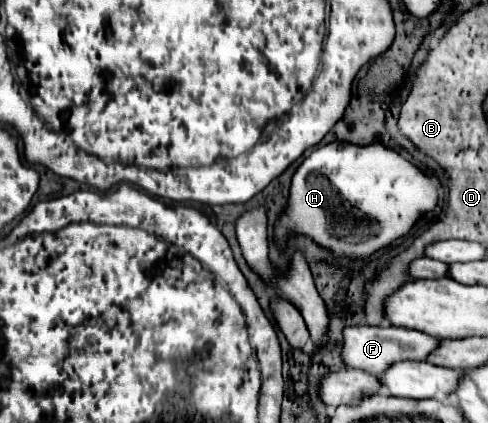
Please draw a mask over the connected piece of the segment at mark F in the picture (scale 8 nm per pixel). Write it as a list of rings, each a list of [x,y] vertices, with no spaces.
[[[359,325],[359,327],[345,327],[343,331],[345,345],[343,345],[343,359],[349,367],[367,371],[371,375],[381,375],[381,371],[387,371],[387,365],[399,363],[399,361],[427,361],[427,355],[439,347],[439,339],[425,335],[415,329],[405,327],[393,327],[393,325]]]

